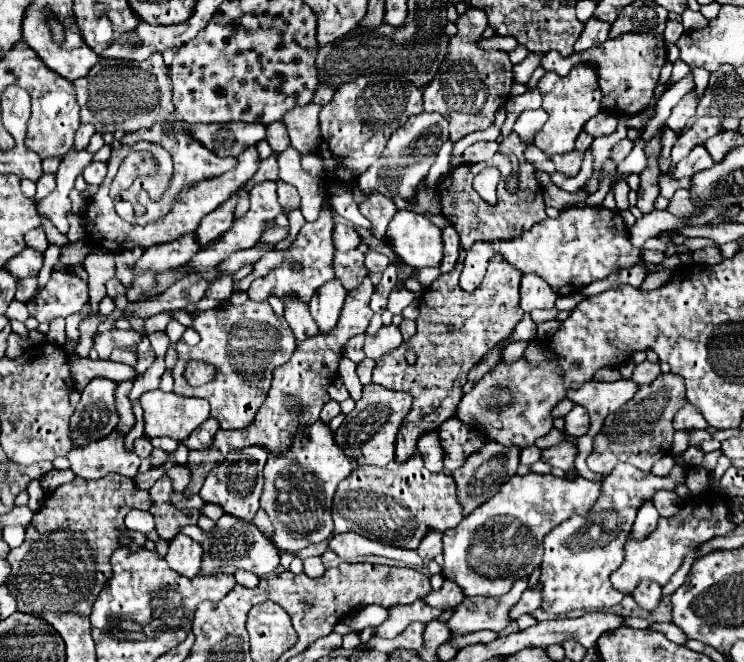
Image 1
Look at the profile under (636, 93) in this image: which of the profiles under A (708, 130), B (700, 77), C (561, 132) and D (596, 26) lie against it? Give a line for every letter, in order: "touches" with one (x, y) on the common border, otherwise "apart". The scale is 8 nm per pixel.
A: apart
B: apart
C: touches (596, 79)
D: touches (592, 46)

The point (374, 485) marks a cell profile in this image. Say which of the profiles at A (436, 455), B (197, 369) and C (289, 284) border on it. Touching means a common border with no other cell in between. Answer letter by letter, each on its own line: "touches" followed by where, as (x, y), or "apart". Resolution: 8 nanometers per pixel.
A: touches (425, 465)
B: apart
C: apart

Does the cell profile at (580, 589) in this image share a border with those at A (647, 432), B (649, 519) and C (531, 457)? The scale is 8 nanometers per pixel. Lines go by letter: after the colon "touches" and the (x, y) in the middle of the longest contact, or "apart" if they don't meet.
A: touches (629, 464)
B: touches (636, 516)
C: apart

